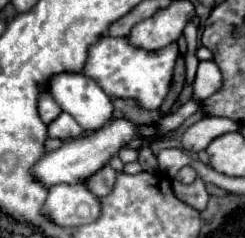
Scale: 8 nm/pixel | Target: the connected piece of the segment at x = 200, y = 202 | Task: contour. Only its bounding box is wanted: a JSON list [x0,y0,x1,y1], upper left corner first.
[172,179,208,211]

